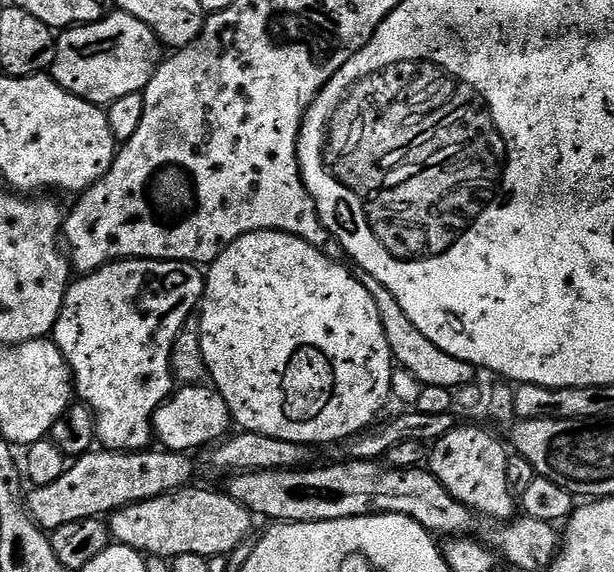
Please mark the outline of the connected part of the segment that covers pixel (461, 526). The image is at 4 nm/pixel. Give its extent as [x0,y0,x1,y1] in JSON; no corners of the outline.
[224,459,479,537]

